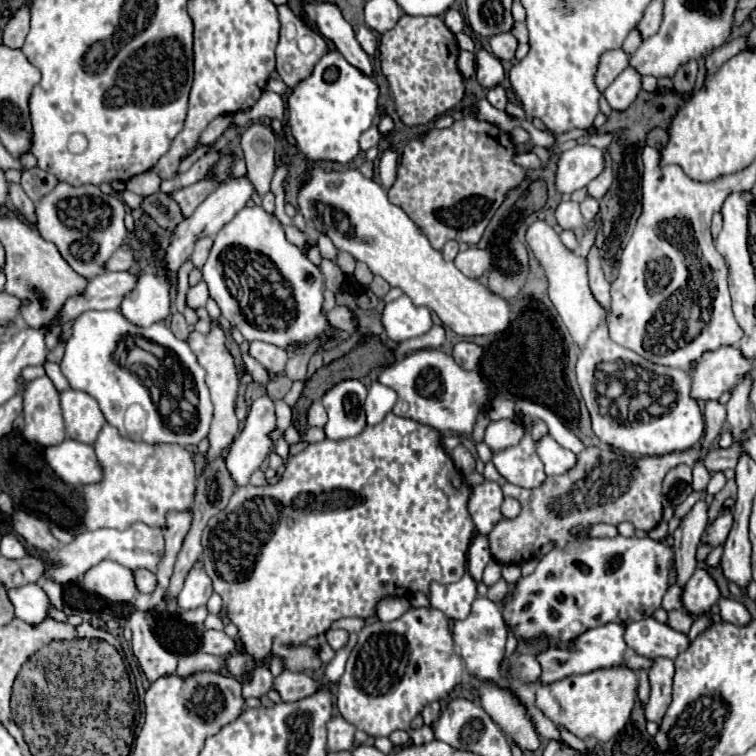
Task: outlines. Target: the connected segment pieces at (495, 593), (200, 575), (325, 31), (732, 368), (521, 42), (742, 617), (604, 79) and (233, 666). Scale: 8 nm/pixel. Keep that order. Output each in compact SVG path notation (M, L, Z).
M501 578L497 583L489 588L487 596L492 602L499 604L508 592L508 584L503 578Z
M198 561L198 563L194 563L192 571L188 573L188 577L184 581L184 587L182 587L180 595L178 595L178 605L184 611L198 609L198 607L206 605L210 595L212 595L212 581L206 575L202 563Z
M304 3L306 5L306 15L314 19L316 27L320 33L334 43L334 47L344 55L344 59L360 69L364 75L372 77L374 69L370 63L370 57L362 51L362 47L356 41L352 25L342 17L340 9L332 3Z
M720 347L718 351L704 353L698 365L690 371L694 381L692 397L698 401L720 399L720 395L724 391L732 391L742 375L752 371L752 367L752 361L736 347Z
M514 23L512 27L512 35L518 39L518 51L516 51L516 59L522 59L528 53L528 29L522 23Z
M720 599L718 607L720 607L720 617L722 617L724 621L728 621L728 623L748 625L748 621L752 621L752 615L748 613L748 609L746 609L740 601Z
M622 49L606 51L600 59L598 73L596 73L596 85L600 91L604 91L626 67L628 67L628 55Z
M236 651L236 653L232 653L232 657L228 657L226 669L228 669L230 675L240 677L240 675L244 675L246 671L252 671L252 669L254 669L254 661L252 661L252 657L250 657L248 653Z

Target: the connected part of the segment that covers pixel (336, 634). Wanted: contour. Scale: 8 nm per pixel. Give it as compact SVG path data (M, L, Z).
M344 629L328 631L326 639L328 639L328 645L330 645L334 651L338 651L338 649L342 649L342 647L348 643L348 631L344 631Z

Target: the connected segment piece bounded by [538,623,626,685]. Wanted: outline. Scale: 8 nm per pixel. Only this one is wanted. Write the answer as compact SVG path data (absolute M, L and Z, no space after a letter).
M608 623L608 625L596 627L596 629L590 629L576 639L574 649L550 647L544 653L538 653L538 661L542 665L540 683L548 685L548 683L554 683L554 681L564 679L574 673L590 673L590 671L596 671L602 667L616 667L624 661L624 651L626 651L626 643L624 643L624 627L622 625Z

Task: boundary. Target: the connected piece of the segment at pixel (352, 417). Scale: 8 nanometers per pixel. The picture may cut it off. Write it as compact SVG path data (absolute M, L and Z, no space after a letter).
M344 381L332 387L332 391L322 397L322 405L328 413L328 423L324 433L332 441L350 439L362 433L366 427L366 387L360 381Z

